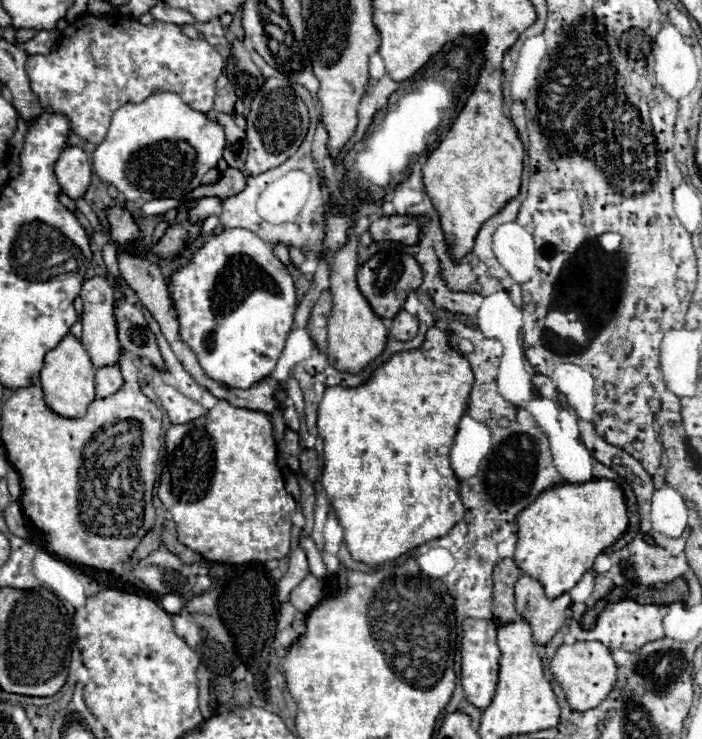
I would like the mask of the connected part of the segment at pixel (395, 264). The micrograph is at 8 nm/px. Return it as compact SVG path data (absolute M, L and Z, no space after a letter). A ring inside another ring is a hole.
M400 250L378 252L366 264L362 264L358 268L358 288L360 288L362 296L368 300L370 308L380 318L394 318L402 310L406 296L410 292L418 290L420 284L422 284L422 270L420 270L418 262ZM404 260L408 260L408 272L404 268Z

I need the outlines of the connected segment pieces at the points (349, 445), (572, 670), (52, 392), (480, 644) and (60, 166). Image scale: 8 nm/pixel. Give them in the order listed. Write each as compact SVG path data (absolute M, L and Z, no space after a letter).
M430 328L426 334L426 340L422 344L422 348L418 350L410 350L410 352L400 352L394 354L386 364L382 364L372 378L358 386L358 388L328 388L324 392L324 398L318 406L318 434L324 440L324 472L322 472L322 488L332 504L332 510L338 516L338 522L344 530L344 542L348 546L350 556L356 562L364 562L368 566L380 566L384 562L392 562L398 556L410 552L416 546L422 546L424 542L430 542L434 538L442 538L446 536L454 524L458 524L464 518L464 504L458 496L458 486L460 482L456 480L452 468L450 468L450 448L458 430L458 422L464 416L464 410L468 408L468 396L474 384L474 376L470 372L470 364L464 360L464 356L456 350L452 350L448 346L448 338L450 334L438 328Z
M576 642L576 644L562 644L556 656L550 662L550 672L554 680L562 686L568 704L574 710L590 710L596 708L614 688L616 682L616 664L612 660L610 650L602 642Z
M68 334L54 350L46 354L40 382L44 400L52 412L64 418L82 418L86 414L88 404L94 400L94 366L90 364L90 356L78 338Z
M466 618L462 622L462 646L460 646L462 662L460 662L460 682L466 694L466 700L474 704L476 708L484 710L496 692L498 684L498 658L500 650L496 646L496 626L492 620L478 620L478 618Z
M66 146L56 162L56 178L60 188L70 198L82 198L90 186L92 168L82 148Z

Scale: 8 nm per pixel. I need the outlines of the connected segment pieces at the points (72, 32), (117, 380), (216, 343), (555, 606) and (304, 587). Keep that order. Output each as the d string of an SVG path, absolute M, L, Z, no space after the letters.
M84 14L82 18L78 18L76 22L72 22L64 34L62 34L62 42L50 52L50 54L32 54L26 62L26 74L30 78L30 88L32 92L38 96L38 102L42 104L42 108L48 108L52 112L62 112L64 116L68 116L70 124L72 124L72 132L76 132L78 136L82 136L84 140L90 140L92 144L100 144L108 132L108 124L110 124L110 116L126 102L142 102L146 100L146 96L150 96L150 92L154 90L168 90L168 92L176 92L180 94L180 98L194 110L198 112L208 112L212 110L212 102L214 102L214 88L216 88L216 80L218 76L222 74L226 62L224 58L216 52L216 48L212 48L204 38L198 38L198 40L190 40L188 36L182 34L180 26L176 24L168 24L168 22L152 22L148 26L140 24L138 20L130 20L126 16L106 16L106 20L98 18L98 16L90 16L90 14Z
M106 366L96 370L96 398L106 398L118 392L122 386L122 374L118 366Z
M244 228L224 230L194 252L190 264L172 276L168 288L180 322L180 338L196 354L208 378L230 388L250 388L272 374L292 328L296 288L290 272L274 256L268 242Z
M520 576L516 582L516 612L530 624L534 644L538 646L546 646L564 626L570 604L568 594L556 600L546 598L542 584L530 576Z
M308 574L292 592L290 592L290 602L294 604L296 610L312 610L318 606L318 602L326 596L324 584L318 582L312 574Z

